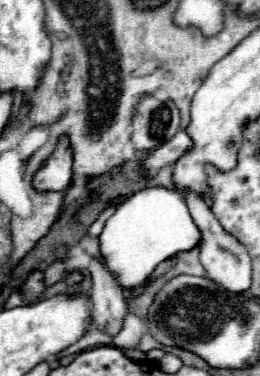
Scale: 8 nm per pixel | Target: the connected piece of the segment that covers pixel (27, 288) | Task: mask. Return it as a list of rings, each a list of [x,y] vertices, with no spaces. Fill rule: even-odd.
[[[33,272],[27,282],[21,286],[21,296],[25,304],[37,302],[45,292],[45,282],[43,282],[43,272]]]

